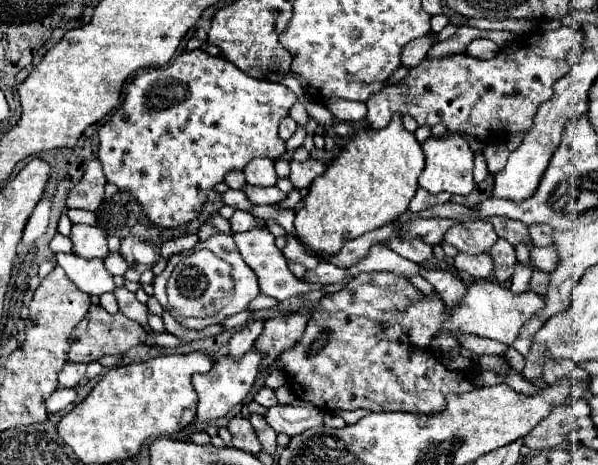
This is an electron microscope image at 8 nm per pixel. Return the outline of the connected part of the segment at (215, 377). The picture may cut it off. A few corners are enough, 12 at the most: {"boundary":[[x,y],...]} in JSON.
{"boundary":[[262,355],[220,357],[194,375],[194,421],[208,425],[242,403],[254,385]]}

